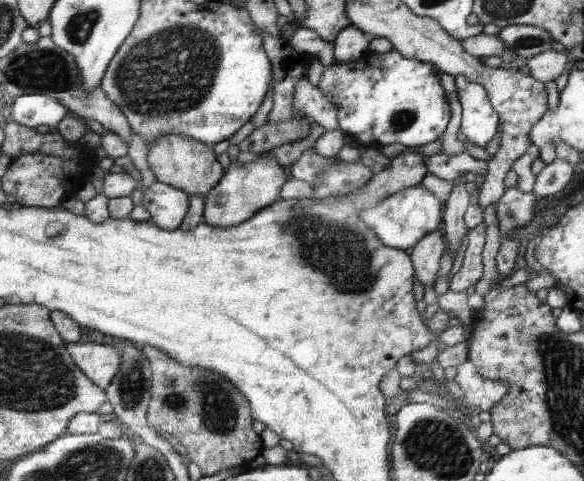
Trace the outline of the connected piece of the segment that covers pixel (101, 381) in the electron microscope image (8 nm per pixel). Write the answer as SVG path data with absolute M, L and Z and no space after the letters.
M68 344L74 360L98 386L105 389L118 372L120 353L113 346L102 344Z

